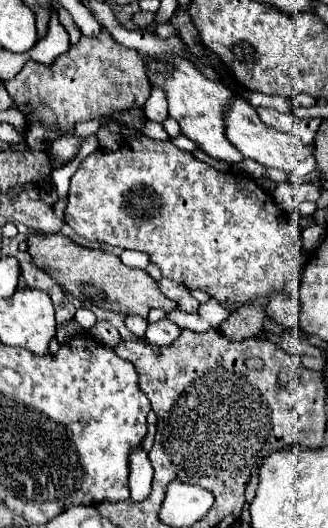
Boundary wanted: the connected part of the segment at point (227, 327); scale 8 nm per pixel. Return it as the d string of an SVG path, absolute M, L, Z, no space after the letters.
M242 305L232 317L228 317L219 326L219 329L234 341L242 341L244 337L254 337L260 331L260 309L258 305Z

